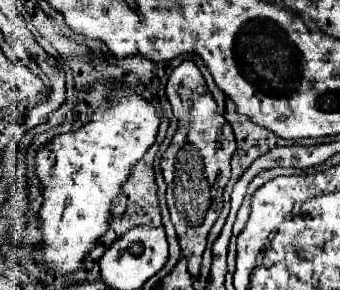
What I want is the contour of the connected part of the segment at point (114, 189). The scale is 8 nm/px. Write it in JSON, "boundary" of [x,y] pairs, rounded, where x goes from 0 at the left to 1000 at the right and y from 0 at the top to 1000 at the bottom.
{"boundary":[[[344,293],[338,321],[315,334],[315,348],[332,348],[332,362],[315,376],[309,369],[285,376],[274,410],[256,431],[215,445],[209,459],[156,472],[126,514],[109,521],[109,541],[103,541],[103,590],[126,645],[132,700],[121,714],[126,852],[121,866],[97,866],[91,886],[103,893],[109,921],[150,928],[156,941],[226,934],[244,914],[244,893],[285,845],[291,817],[321,790],[326,714],[356,666],[356,638],[374,624],[391,569],[450,500],[468,424],[474,424],[468,403],[456,397],[450,362],[438,362],[426,341],[415,341],[391,314],[368,314],[356,293]]]}

